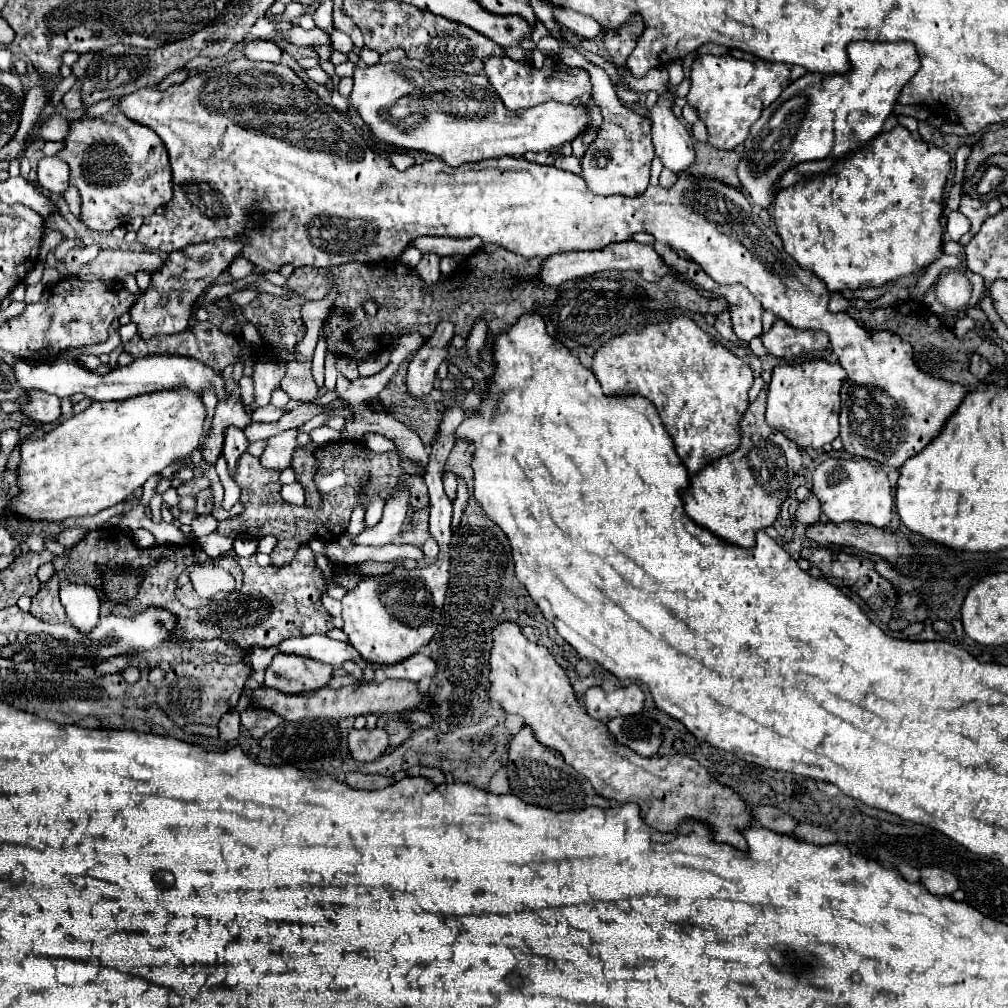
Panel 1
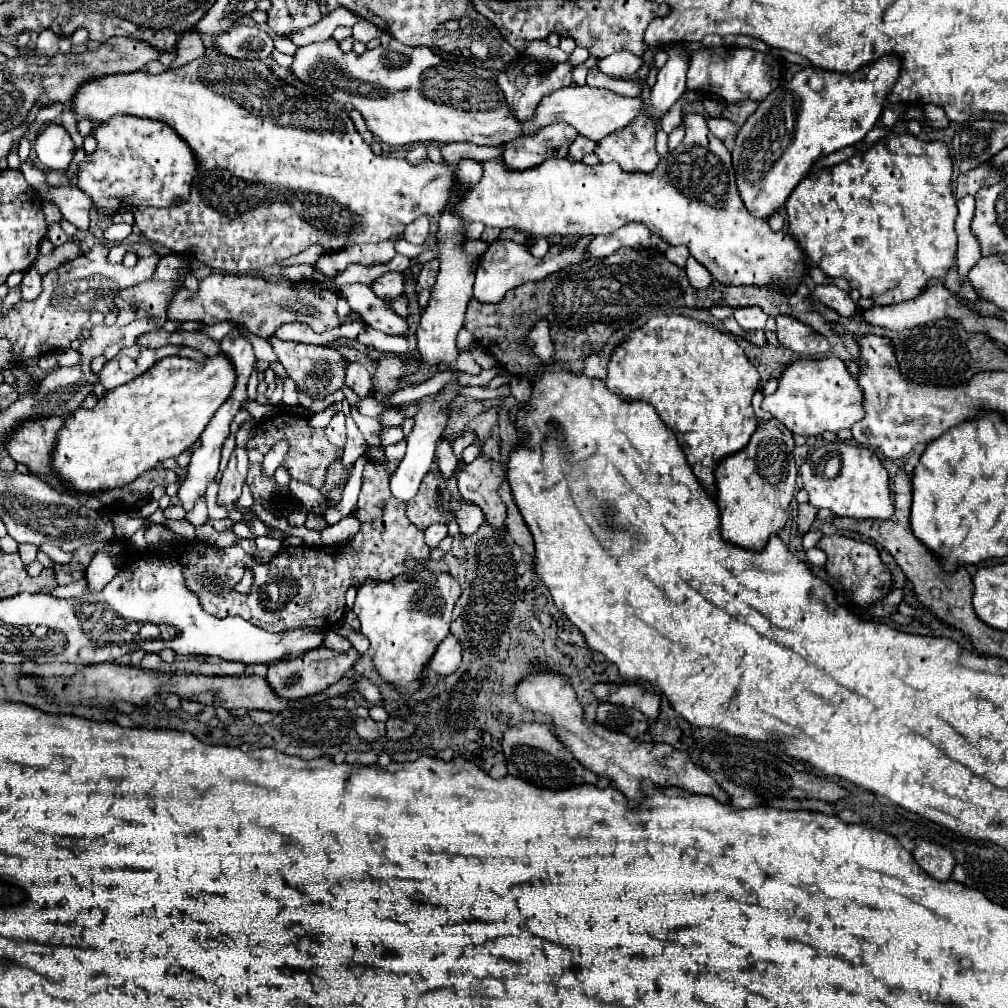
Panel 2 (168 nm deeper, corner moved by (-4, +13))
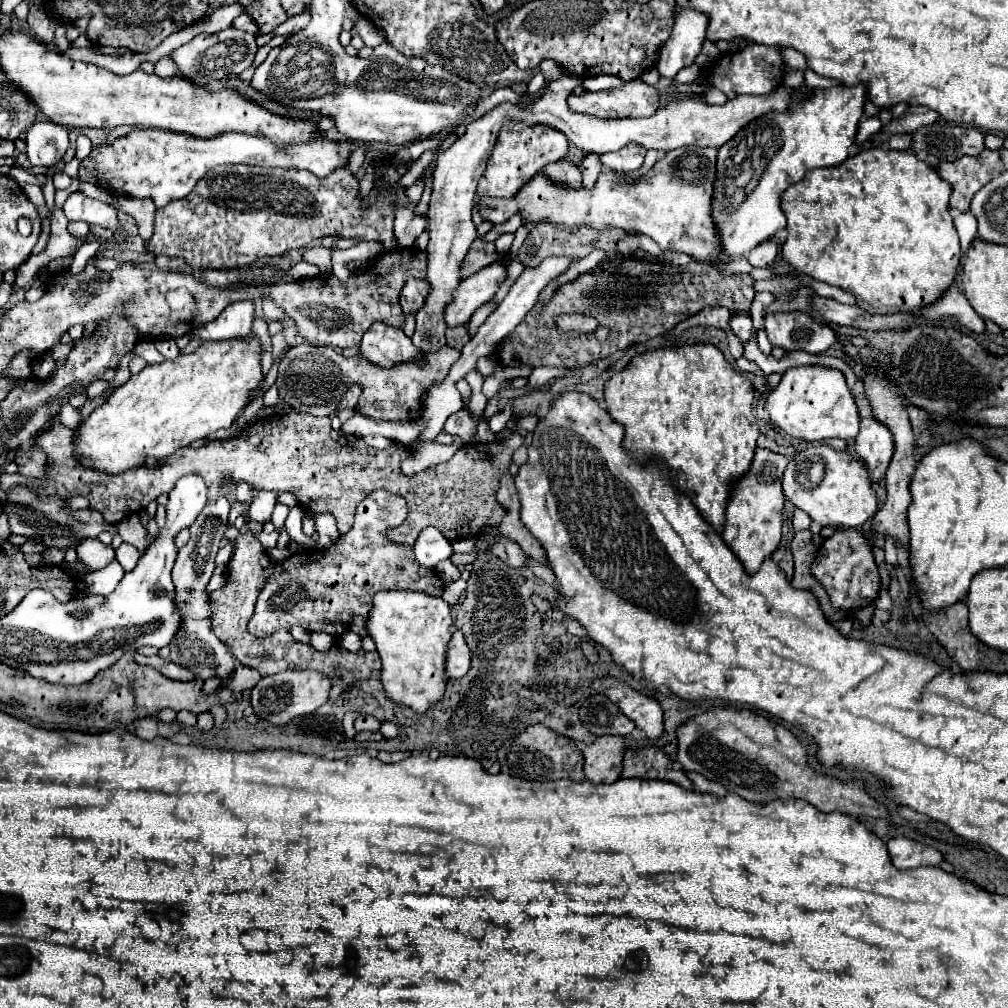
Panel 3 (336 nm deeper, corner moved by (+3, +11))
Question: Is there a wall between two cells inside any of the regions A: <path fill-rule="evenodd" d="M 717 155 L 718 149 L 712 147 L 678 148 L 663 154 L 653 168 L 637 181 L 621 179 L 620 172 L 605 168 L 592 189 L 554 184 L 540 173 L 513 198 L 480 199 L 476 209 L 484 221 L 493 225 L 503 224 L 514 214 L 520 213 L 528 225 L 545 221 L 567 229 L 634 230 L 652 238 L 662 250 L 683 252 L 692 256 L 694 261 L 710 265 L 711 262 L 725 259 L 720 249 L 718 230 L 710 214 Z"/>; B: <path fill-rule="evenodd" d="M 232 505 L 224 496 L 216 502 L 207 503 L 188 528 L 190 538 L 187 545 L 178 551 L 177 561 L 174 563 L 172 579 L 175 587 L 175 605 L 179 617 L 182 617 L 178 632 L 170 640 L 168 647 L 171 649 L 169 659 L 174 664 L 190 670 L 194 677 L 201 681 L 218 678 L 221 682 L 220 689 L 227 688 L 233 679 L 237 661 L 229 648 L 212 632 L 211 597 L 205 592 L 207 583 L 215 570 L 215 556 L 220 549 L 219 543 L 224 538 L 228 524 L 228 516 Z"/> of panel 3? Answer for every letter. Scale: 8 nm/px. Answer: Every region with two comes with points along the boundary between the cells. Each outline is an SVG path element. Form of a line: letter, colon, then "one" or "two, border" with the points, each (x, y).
A: one
B: one

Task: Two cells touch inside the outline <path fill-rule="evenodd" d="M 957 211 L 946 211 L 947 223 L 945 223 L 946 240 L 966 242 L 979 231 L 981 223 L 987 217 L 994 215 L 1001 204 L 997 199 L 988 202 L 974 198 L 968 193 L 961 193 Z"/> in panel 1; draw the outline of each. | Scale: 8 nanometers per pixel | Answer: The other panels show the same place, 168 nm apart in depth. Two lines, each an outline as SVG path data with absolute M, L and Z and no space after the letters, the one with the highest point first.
M961 193L961 195L962 199L960 199L958 211L967 217L967 219L970 219L971 222L969 234L961 237L962 242L966 242L979 231L984 219L991 217L991 215L994 215L1001 208L1001 204L997 199L985 202L977 198L972 199L968 193Z
M946 211L947 223L945 223L946 240L962 243L961 237L969 234L971 229L970 219L967 219L960 211Z

